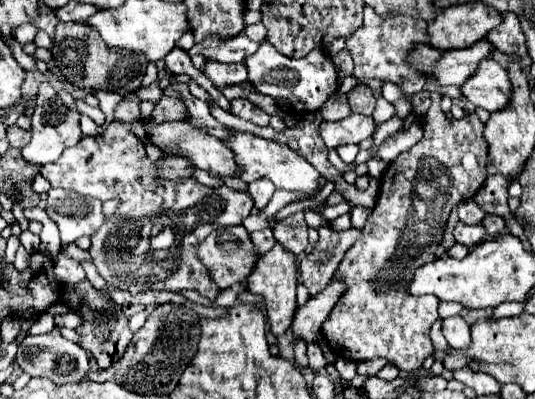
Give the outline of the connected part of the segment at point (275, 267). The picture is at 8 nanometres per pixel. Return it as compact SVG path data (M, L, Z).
M276 244L268 254L260 258L260 262L256 262L256 270L248 276L248 290L252 294L264 296L270 330L274 336L282 336L286 328L290 328L296 312L296 256Z

